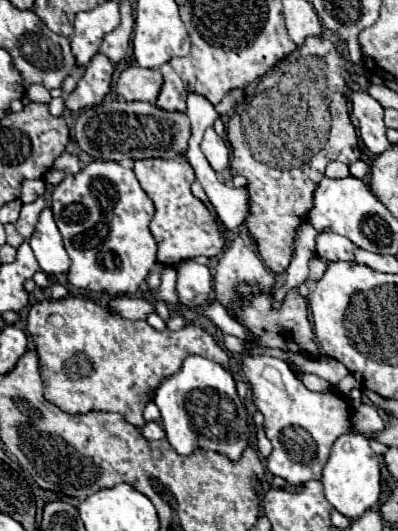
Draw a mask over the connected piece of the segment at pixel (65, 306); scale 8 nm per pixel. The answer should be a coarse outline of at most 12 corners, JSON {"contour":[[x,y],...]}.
{"contour":[[90,297],[32,305],[44,397],[66,413],[144,407],[202,327],[154,329]]}

